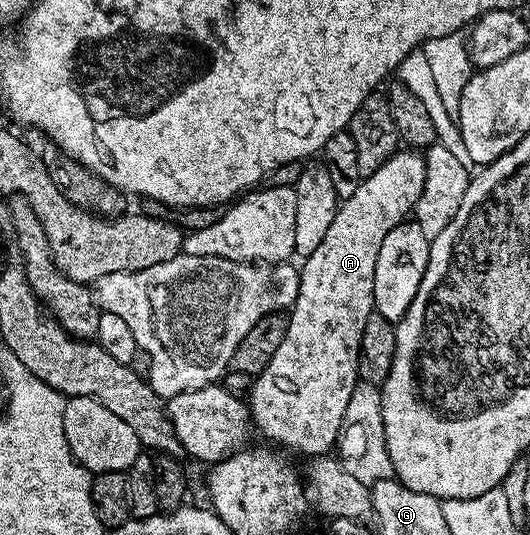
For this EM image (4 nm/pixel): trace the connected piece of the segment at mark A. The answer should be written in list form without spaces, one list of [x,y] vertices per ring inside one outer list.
[[[399,150],[371,176],[360,179],[357,190],[340,203],[332,226],[313,254],[302,261],[299,273],[299,293],[295,307],[290,309],[287,333],[277,346],[269,366],[254,377],[250,395],[249,411],[254,427],[267,440],[276,440],[287,448],[299,448],[306,458],[323,458],[336,447],[339,432],[343,429],[345,406],[353,394],[353,386],[359,380],[359,347],[365,322],[373,315],[375,299],[373,282],[377,254],[381,254],[381,242],[393,226],[404,223],[412,215],[415,203],[423,189],[426,159],[415,150]]]

